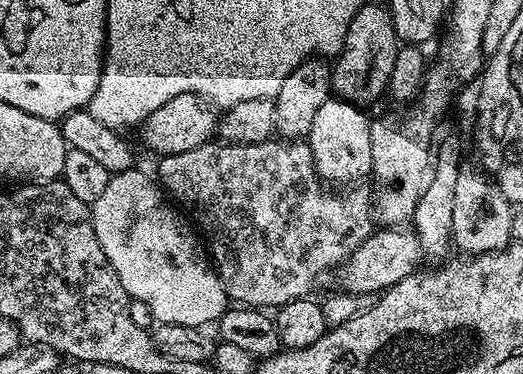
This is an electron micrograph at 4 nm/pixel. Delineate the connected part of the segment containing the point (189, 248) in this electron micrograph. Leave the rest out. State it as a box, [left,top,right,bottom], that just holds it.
[90,169,230,329]

